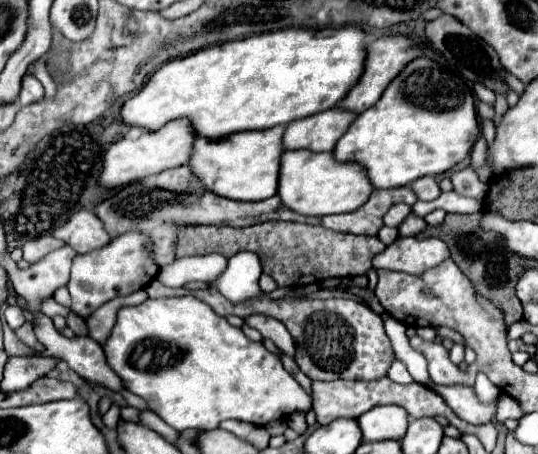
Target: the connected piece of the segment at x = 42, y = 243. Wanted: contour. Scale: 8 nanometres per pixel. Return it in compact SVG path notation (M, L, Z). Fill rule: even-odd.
M41 236L37 240L29 240L29 242L25 242L25 248L23 248L23 260L35 264L43 256L47 256L49 252L53 252L53 250L57 250L61 246L65 246L65 242L57 240L53 236Z

